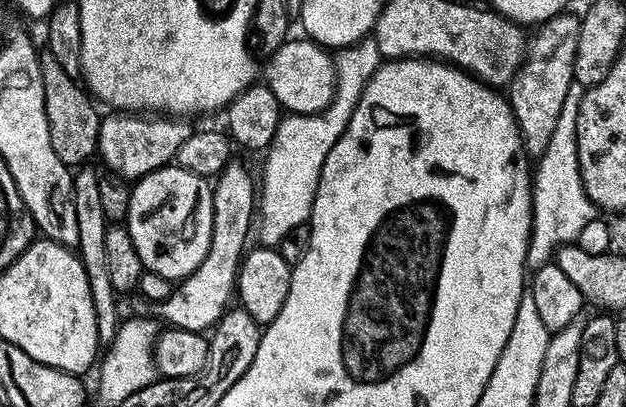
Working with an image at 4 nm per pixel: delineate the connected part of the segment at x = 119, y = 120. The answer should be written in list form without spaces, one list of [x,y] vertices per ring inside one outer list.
[[[109,112],[99,124],[96,157],[106,166],[106,171],[126,180],[145,178],[153,170],[162,170],[176,159],[183,140],[191,132],[186,119],[181,116],[146,116],[141,112]]]

